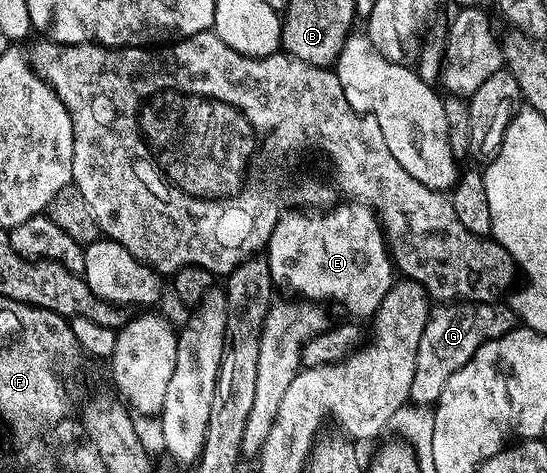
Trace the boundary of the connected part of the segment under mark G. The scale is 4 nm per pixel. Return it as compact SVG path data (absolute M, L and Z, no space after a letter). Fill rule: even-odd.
M454 300L450 303L439 303L435 305L430 312L429 319L427 320L427 324L424 327L424 332L422 332L422 337L420 339L420 345L418 346L418 352L416 354L416 364L415 364L415 372L414 372L414 380L412 380L412 388L409 390L410 399L409 401L413 404L418 405L435 405L437 399L440 398L442 388L445 387L446 380L452 375L454 372L458 370L458 368L465 366L467 362L471 360L474 356L474 352L478 352L478 348L482 345L483 342L488 342L492 338L500 338L504 334L511 333L513 330L517 329L518 326L518 314L515 309L512 310L508 306L496 306L500 304L493 304L492 302L474 302L471 300Z

